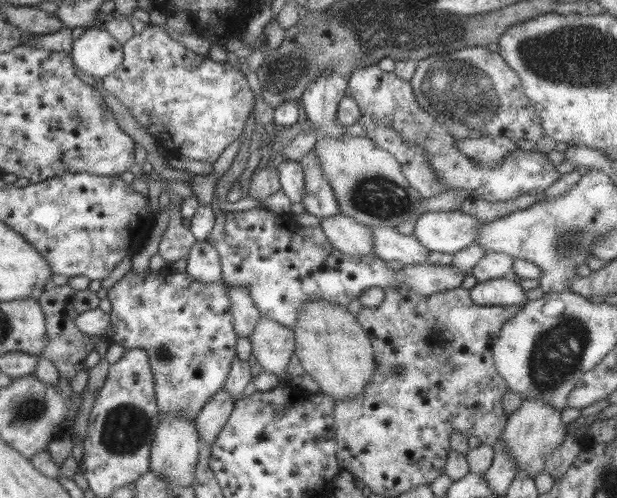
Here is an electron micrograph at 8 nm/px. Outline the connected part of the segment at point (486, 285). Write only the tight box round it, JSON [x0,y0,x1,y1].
[468,276,527,305]

